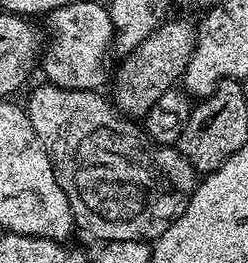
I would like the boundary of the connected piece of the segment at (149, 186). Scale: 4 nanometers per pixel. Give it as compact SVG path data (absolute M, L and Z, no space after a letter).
M50 84L42 85L28 96L27 102L25 101L25 109L29 120L33 124L33 132L37 132L45 152L51 158L57 180L69 200L69 208L75 217L76 227L80 231L83 229L85 233L92 234L95 238L100 238L100 243L103 244L120 242L121 240L137 240L138 242L150 243L152 240L161 237L179 219L181 212L185 212L185 208L193 196L197 185L197 172L193 168L193 164L189 164L189 160L185 160L183 153L174 145L163 146L161 143L155 142L144 127L136 119L124 114L110 97L102 98L102 93L93 90L66 90Z

